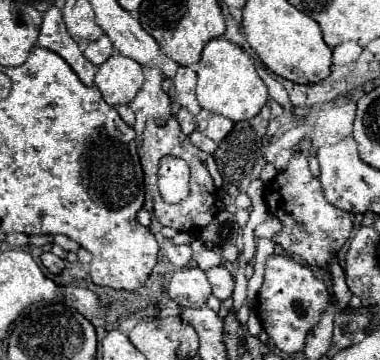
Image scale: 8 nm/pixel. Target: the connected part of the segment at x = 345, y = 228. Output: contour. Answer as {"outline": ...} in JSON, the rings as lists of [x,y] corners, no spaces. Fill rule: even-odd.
{"outline":[[[295,151],[289,165],[285,169],[281,169],[279,175],[265,185],[263,199],[265,199],[269,213],[283,219],[283,229],[275,237],[275,241],[289,255],[295,255],[299,261],[303,261],[307,265],[317,265],[317,267],[323,267],[329,271],[333,257],[349,241],[349,237],[353,233],[353,215],[349,211],[343,211],[343,209],[331,205],[325,199],[319,179],[307,167],[307,157],[303,157],[299,151]],[[297,227],[303,227],[307,231],[309,239],[295,247],[293,245],[293,229],[297,229]],[[327,245],[335,245],[335,247],[327,249]]]}

